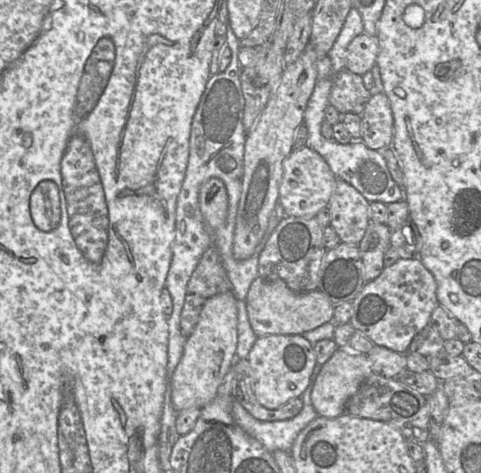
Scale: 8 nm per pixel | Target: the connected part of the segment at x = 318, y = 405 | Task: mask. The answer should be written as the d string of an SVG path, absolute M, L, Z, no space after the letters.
M338 348L322 365L312 389L311 400L318 416L333 419L345 413L350 398L372 373L372 364L366 354Z

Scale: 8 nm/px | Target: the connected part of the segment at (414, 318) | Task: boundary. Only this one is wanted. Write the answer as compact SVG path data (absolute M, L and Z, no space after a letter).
M399 258L393 265L386 266L376 279L367 282L352 305L350 324L353 327L375 345L405 354L412 339L429 325L434 309L440 304L435 278L421 260Z

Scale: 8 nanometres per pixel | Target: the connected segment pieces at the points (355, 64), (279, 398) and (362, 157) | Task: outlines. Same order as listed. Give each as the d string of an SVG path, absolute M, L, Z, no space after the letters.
M362 33L347 46L345 68L362 76L377 66L379 51L377 35Z
M302 335L258 337L247 360L253 371L255 396L267 409L277 409L289 400L301 397L317 364L313 344Z
M332 77L317 80L313 93L310 96L304 112L304 124L308 129L307 146L318 152L329 165L338 179L356 188L370 203L383 202L385 204L404 199L404 189L392 178L382 152L370 149L362 139L348 144L341 144L335 140L328 140L321 133L324 121L324 112L329 103L329 94L332 87Z

